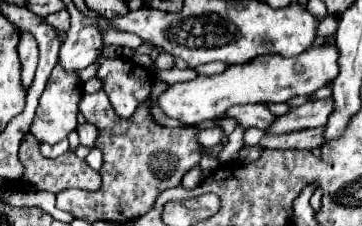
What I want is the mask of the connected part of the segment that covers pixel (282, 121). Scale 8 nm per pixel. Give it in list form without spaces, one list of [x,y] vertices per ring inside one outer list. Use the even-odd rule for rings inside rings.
[[[333,98],[307,102],[303,106],[291,108],[285,116],[279,116],[269,128],[269,132],[287,134],[287,132],[305,130],[305,128],[319,128],[319,126],[325,126],[325,122],[329,120],[329,114],[333,114]]]

